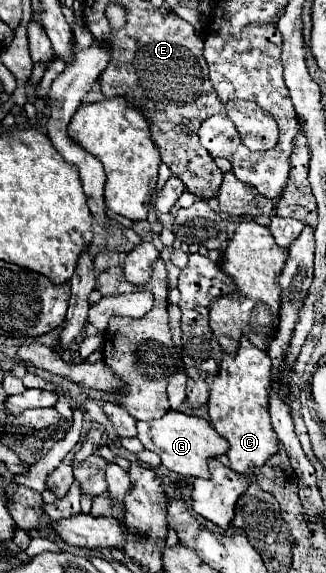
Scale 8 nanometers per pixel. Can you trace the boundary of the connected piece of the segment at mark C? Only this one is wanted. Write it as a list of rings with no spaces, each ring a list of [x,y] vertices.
[[[241,337],[237,355],[223,355],[217,375],[209,375],[211,397],[207,401],[213,427],[229,441],[229,467],[237,473],[245,473],[251,467],[261,467],[269,455],[277,453],[277,437],[269,421],[267,401],[271,387],[271,357],[251,345],[247,337]]]

